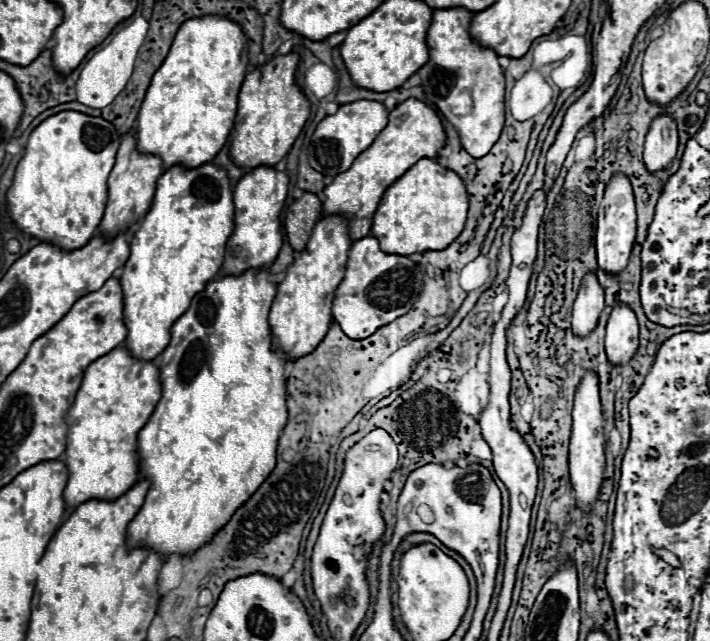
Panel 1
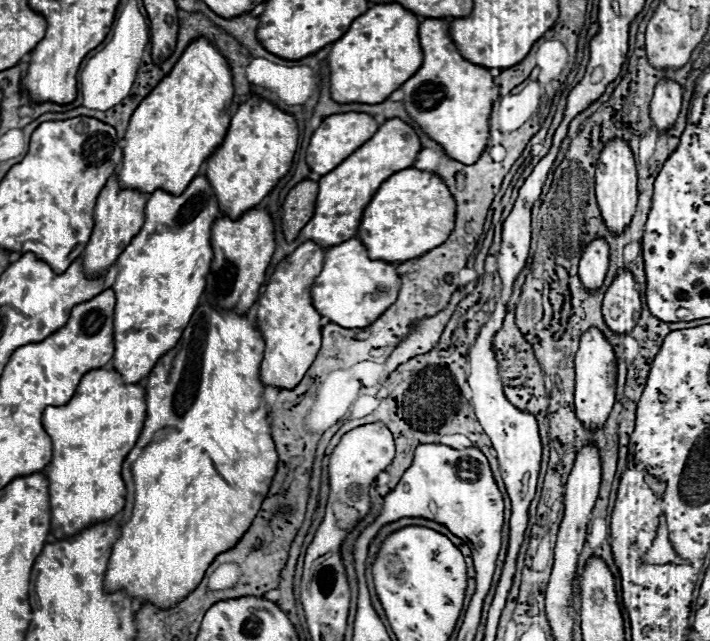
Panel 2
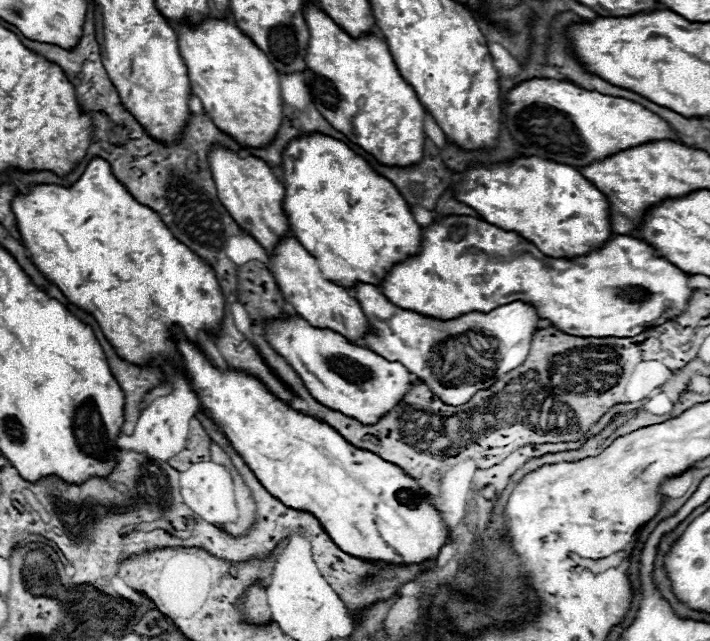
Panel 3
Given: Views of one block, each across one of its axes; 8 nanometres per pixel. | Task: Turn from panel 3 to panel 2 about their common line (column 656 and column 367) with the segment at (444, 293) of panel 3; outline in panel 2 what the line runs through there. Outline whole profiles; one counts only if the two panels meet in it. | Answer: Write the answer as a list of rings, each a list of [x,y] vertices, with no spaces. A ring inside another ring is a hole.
[[[350,238],[326,250],[324,266],[322,266],[322,272],[314,278],[314,284],[310,288],[310,298],[318,314],[326,316],[332,324],[338,324],[342,328],[364,328],[370,322],[374,322],[374,318],[378,318],[382,310],[386,310],[390,304],[396,302],[398,290],[400,290],[400,276],[396,274],[396,266],[382,260],[370,260],[364,244],[358,238]]]

